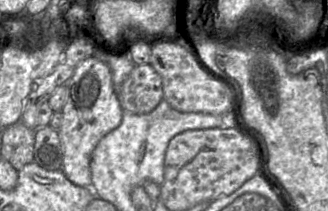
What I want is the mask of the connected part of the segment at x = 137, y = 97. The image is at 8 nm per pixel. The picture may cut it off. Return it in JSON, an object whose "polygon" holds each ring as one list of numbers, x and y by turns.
{"polygon":[[150,63,135,65,123,82,117,98,124,112,148,114,163,100,161,76]]}

